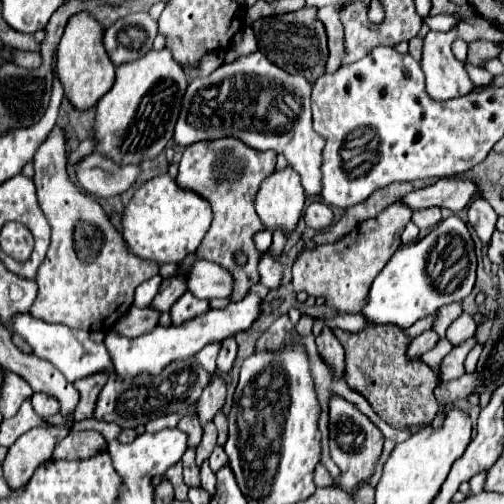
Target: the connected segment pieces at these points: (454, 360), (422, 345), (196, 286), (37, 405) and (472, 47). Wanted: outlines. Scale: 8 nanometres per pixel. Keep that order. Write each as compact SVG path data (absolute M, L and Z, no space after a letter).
M475 338L471 340L465 340L463 344L459 346L453 346L453 350L443 358L441 362L441 380L443 382L449 382L449 380L455 380L459 376L465 374L465 368L463 368L463 362L465 362L465 356L467 352L475 346Z
M433 330L423 332L421 336L417 336L417 338L413 338L413 340L411 340L411 346L407 348L407 354L411 354L411 358L417 358L417 356L421 356L423 352L431 350L437 342L439 342L437 332L433 332Z
M191 262L185 270L185 284L187 292L191 292L195 298L211 300L211 298L229 298L233 278L227 270L221 266L215 266L213 262Z
M43 392L33 394L31 404L33 404L33 410L37 412L37 416L41 416L41 418L47 418L47 416L53 416L59 412L59 402L53 396L43 394Z
M487 40L471 42L471 44L469 44L469 52L467 52L467 62L469 62L469 64L475 64L475 66L481 66L481 64L485 64L487 60L497 58L497 54L501 52L501 48L503 48L501 44L487 42Z

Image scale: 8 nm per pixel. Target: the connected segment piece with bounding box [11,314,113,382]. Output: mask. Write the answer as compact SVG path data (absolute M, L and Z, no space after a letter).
M15 314L15 320L11 322L11 332L23 336L31 344L33 354L43 360L49 360L57 370L63 372L63 376L69 382L75 382L79 378L87 378L99 372L113 372L113 362L105 344L93 342L89 332L85 330L71 330L67 326L39 322L37 318L31 318L31 314Z

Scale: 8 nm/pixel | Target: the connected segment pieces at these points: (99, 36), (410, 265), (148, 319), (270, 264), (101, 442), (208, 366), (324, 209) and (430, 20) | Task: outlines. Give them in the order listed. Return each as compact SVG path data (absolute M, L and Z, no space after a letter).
M79 12L69 18L61 36L57 72L59 80L63 82L65 96L77 110L87 110L89 106L95 106L97 100L105 96L115 82L115 66L103 46L103 34L105 28L95 18L91 18L89 12Z
M457 216L439 222L425 238L399 248L373 280L361 314L367 326L393 324L401 330L413 326L417 320L435 314L441 306L461 302L471 294L475 284L475 248L467 224Z
M131 306L131 310L125 316L121 316L113 324L111 330L115 330L121 336L127 336L127 338L137 338L145 332L151 332L157 326L157 320L159 320L159 314L155 314L155 310Z
M263 254L263 258L259 260L259 274L261 274L261 284L265 284L267 288L279 288L281 280L283 280L283 266L273 260L269 254Z
M85 430L85 432L69 432L53 450L53 458L63 458L63 460L81 460L89 458L93 452L105 450L105 438L95 432L95 430Z
M213 342L213 344L207 344L199 354L199 362L203 364L205 370L211 370L211 374L217 372L217 354L219 354L219 348L221 348L221 342Z
M311 202L303 214L305 224L313 230L323 230L333 222L333 212L327 204L323 202Z
M439 14L439 16L427 16L425 24L437 32L449 32L451 28L455 28L459 24L459 20L453 14Z

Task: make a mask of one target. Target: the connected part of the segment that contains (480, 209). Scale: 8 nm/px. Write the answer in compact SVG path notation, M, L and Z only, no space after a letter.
M475 198L469 204L469 224L473 226L473 230L477 232L477 236L481 238L483 244L489 244L493 232L495 232L495 224L497 224L497 214L491 208L491 204L483 198Z

